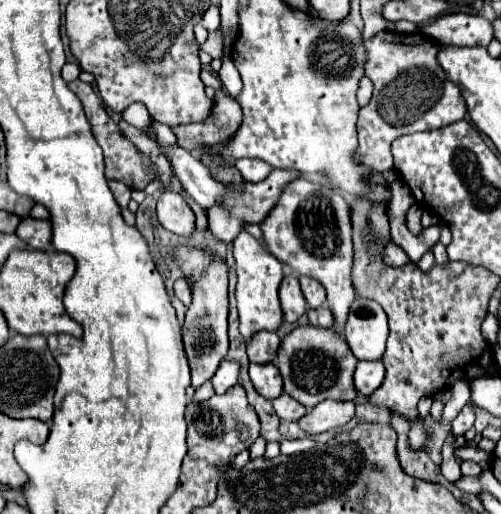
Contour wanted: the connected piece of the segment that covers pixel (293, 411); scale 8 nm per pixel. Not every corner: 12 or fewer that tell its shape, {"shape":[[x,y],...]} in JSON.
{"shape":[[287,393],[273,399],[275,413],[283,421],[299,421],[301,403]]}

